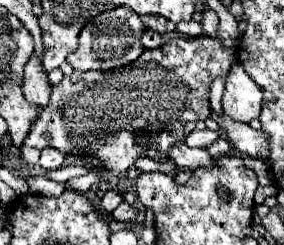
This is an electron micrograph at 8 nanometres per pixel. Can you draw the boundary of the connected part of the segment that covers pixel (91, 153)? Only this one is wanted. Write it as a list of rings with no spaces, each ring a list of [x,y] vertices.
[[[199,36],[199,38],[173,38],[165,46],[145,50],[135,62],[117,70],[105,72],[73,72],[65,76],[57,86],[53,86],[51,100],[47,108],[37,118],[37,124],[31,126],[23,148],[21,164],[35,166],[39,162],[39,152],[43,148],[55,148],[61,154],[77,154],[81,158],[93,160],[109,170],[113,176],[123,178],[127,170],[135,166],[137,160],[145,158],[145,150],[157,150],[169,154],[169,150],[195,130],[197,120],[205,120],[211,114],[209,108],[209,82],[215,76],[225,76],[231,64],[237,60],[235,48],[225,48],[221,40]]]

